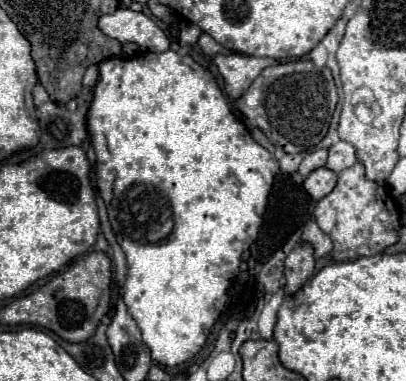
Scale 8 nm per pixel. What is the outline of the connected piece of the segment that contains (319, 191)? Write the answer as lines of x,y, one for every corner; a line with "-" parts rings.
320,167
320,169
312,171
312,173
304,179
304,189
306,189
316,201
320,201
322,197
326,197
326,195
334,189
336,181
338,181
338,177
336,177
334,171
330,171
330,169
326,169
326,167

